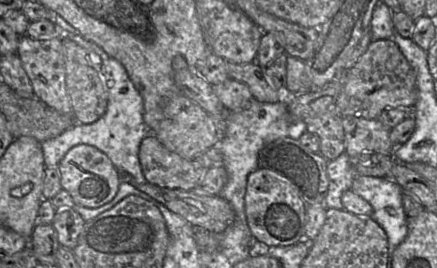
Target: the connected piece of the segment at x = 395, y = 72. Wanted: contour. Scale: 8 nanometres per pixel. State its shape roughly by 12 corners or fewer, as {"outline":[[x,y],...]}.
{"outline":[[392,39],[373,40],[333,80],[343,117],[411,109],[416,73]]}

